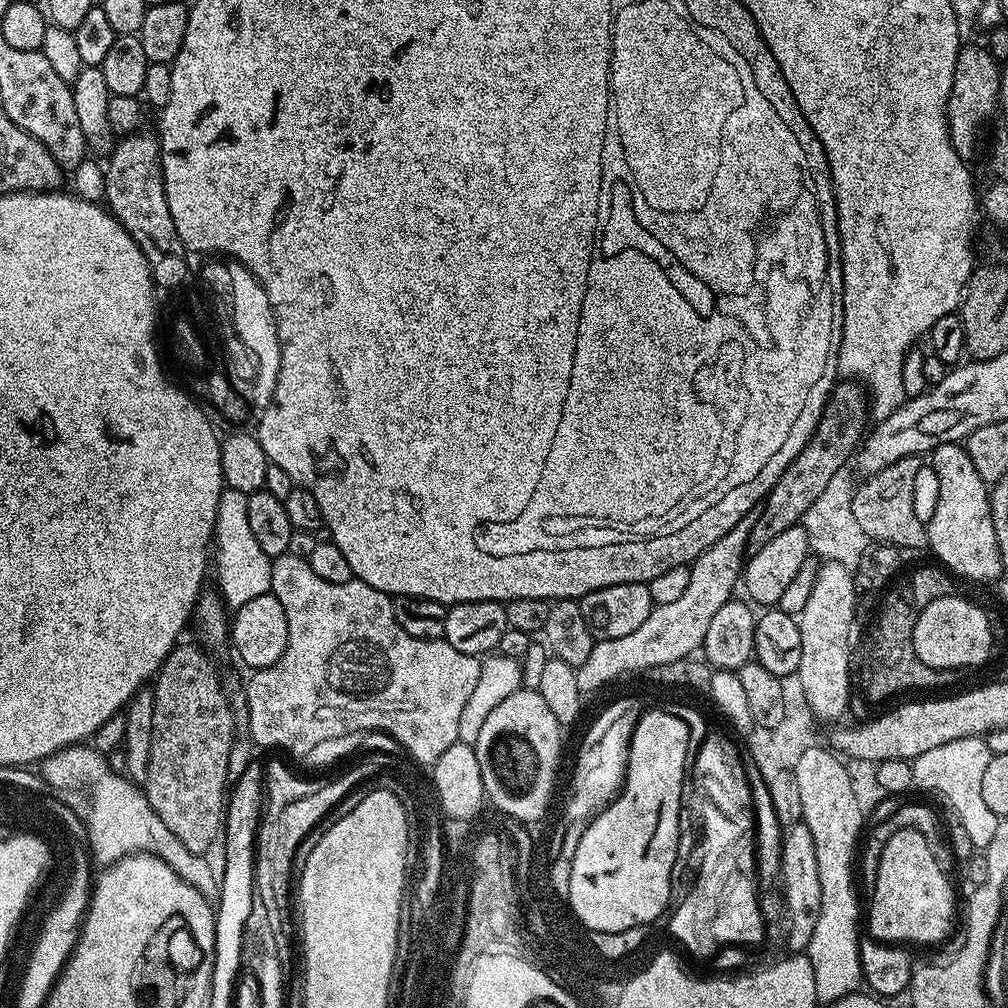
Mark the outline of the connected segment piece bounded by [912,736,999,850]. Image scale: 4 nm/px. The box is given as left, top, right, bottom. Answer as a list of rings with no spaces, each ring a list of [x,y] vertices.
[[[971,736],[946,742],[943,746],[936,746],[912,761],[912,781],[930,792],[938,792],[950,804],[969,840],[976,850],[985,850],[995,835],[999,817],[993,810],[988,809],[983,801],[982,779],[983,772],[989,766],[992,752],[989,750],[985,737]]]

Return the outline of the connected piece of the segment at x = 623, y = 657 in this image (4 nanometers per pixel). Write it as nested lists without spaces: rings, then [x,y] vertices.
[[[744,524],[734,526],[730,534],[722,534],[722,538],[714,542],[714,546],[710,546],[698,559],[692,561],[690,582],[686,585],[686,591],[675,602],[670,602],[670,606],[655,605],[650,618],[646,618],[646,622],[642,622],[642,626],[634,630],[634,634],[626,634],[626,638],[619,641],[618,646],[613,647],[616,649],[609,656],[599,660],[599,655],[593,654],[584,665],[576,669],[581,693],[588,694],[599,684],[606,683],[612,672],[640,674],[650,667],[687,660],[693,654],[699,653],[706,630],[709,628],[710,618],[721,609],[723,603],[733,599],[735,592],[732,591],[738,588],[738,581],[746,563],[747,547],[748,538]]]

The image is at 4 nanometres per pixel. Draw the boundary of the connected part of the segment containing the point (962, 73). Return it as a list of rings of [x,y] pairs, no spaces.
[[[965,43],[958,54],[958,62],[954,66],[954,82],[950,86],[948,99],[948,133],[954,150],[965,162],[971,161],[971,156],[976,152],[976,135],[984,124],[984,119],[998,108],[1000,98],[1000,69],[1001,65],[988,53],[987,47]]]

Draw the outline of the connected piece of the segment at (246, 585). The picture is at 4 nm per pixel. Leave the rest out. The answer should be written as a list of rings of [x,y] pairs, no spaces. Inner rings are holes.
[[[225,487],[218,502],[212,543],[214,572],[216,568],[215,587],[229,609],[235,610],[246,606],[246,602],[251,602],[254,598],[262,598],[262,594],[272,591],[273,557],[264,553],[262,546],[258,546],[258,541],[254,539],[254,533],[250,531],[248,493]]]

